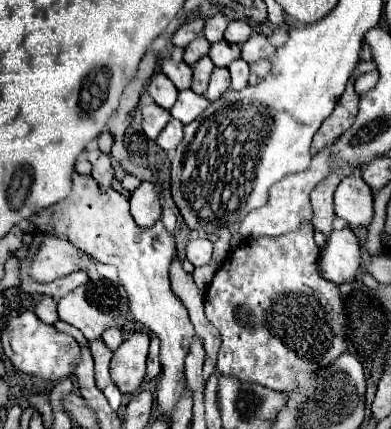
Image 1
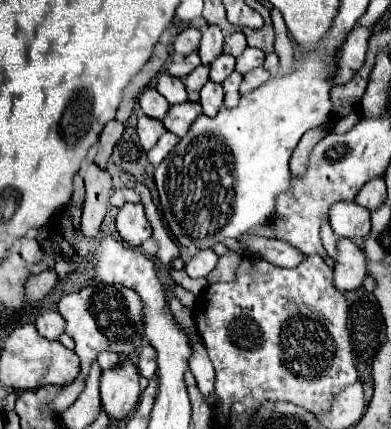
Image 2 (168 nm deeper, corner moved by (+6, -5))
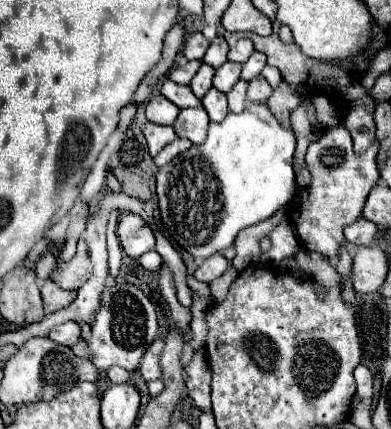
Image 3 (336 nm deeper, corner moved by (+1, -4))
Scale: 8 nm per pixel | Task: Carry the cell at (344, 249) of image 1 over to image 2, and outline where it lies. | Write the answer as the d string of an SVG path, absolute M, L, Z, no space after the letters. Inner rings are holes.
M348 238L338 240L338 256L334 260L334 286L338 290L356 290L366 278L366 262L362 250Z

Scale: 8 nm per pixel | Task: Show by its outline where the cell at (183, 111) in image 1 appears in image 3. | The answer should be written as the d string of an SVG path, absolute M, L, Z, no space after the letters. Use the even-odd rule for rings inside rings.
M203 107L181 109L181 113L179 113L173 127L175 127L177 137L185 137L191 143L203 143L207 139L209 115L207 115L207 111Z

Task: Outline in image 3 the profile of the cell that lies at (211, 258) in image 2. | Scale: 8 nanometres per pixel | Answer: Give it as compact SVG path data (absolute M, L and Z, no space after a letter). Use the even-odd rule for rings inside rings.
M215 253L215 255L207 257L205 261L201 261L199 269L195 271L195 279L203 281L203 283L211 283L213 279L221 277L229 269L229 265L231 263L221 253Z

